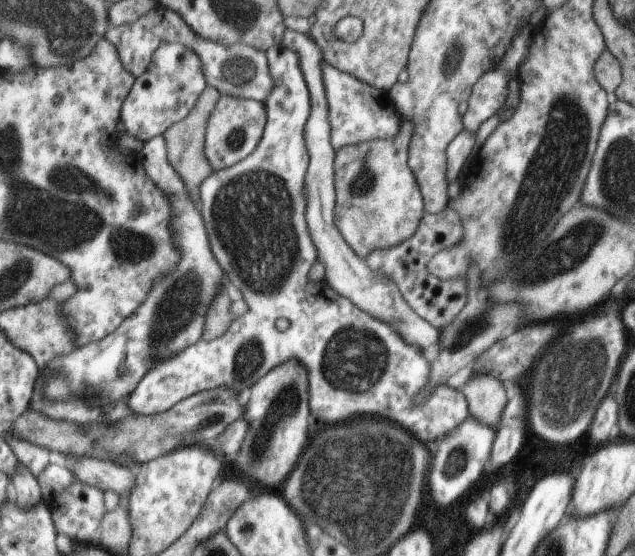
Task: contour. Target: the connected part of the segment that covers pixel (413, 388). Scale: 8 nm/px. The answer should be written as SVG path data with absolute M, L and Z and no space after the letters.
M283 44L266 51L270 72L274 76L274 89L263 101L268 118L265 135L261 143L249 157L238 161L230 168L213 172L201 185L197 193L197 204L201 209L210 245L221 267L232 283L243 293L247 303L247 313L236 317L229 325L227 333L217 339L199 340L197 344L185 348L175 357L161 359L155 369L151 369L134 392L126 399L135 415L155 415L169 412L196 393L229 387L240 393L262 380L269 372L287 361L299 361L310 372L311 411L323 413L323 423L341 423L351 415L369 413L367 417L391 419L411 429L421 441L433 441L435 437L449 433L461 421L467 419L465 395L447 387L437 385L425 403L415 405L415 395L429 381L429 359L425 359L422 349L409 345L394 326L387 325L378 317L373 317L348 297L333 291L324 281L309 281L309 269L317 259L317 249L311 241L306 220L306 203L303 183L309 167L307 147L305 147L305 124L309 119L309 92L306 76L301 66L301 58L295 50Z

